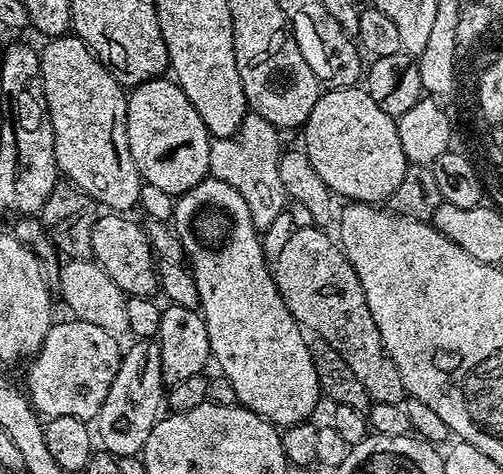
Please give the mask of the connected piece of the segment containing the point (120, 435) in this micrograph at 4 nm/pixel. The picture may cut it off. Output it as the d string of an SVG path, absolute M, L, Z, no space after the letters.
M136 341L133 344L121 358L114 385L110 385L110 393L106 393L106 401L102 401L100 414L94 420L99 446L117 457L140 455L143 452L146 437L150 437L150 429L154 429L157 419L161 418L162 408L166 403L159 342Z

